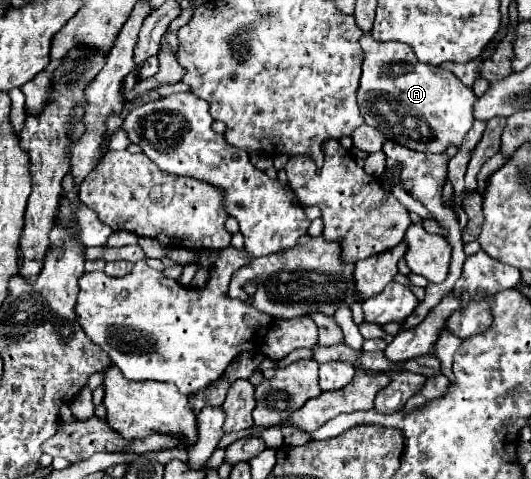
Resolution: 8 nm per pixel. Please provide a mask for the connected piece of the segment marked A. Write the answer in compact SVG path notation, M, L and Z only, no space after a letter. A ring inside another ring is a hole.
M369 32L359 42L365 58L357 100L365 124L375 126L389 140L415 152L443 154L449 146L461 150L463 138L473 126L475 92L461 84L453 72L421 64L407 44L377 42Z

